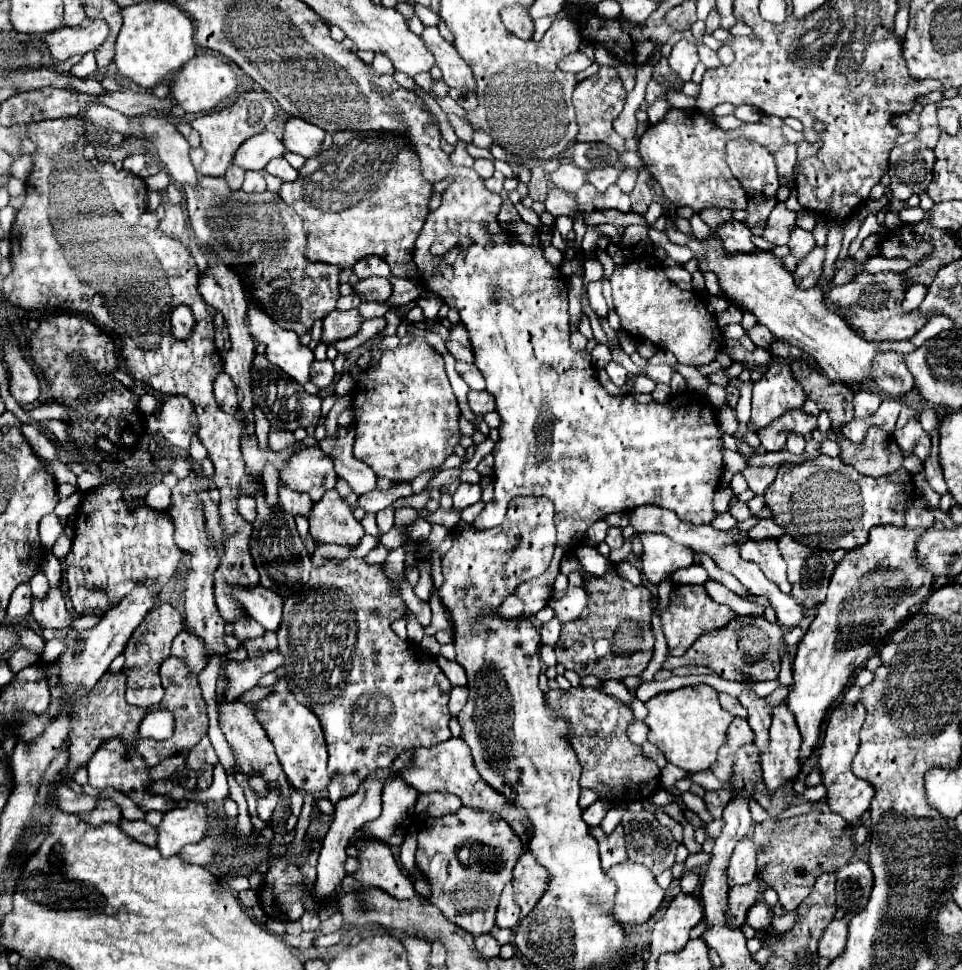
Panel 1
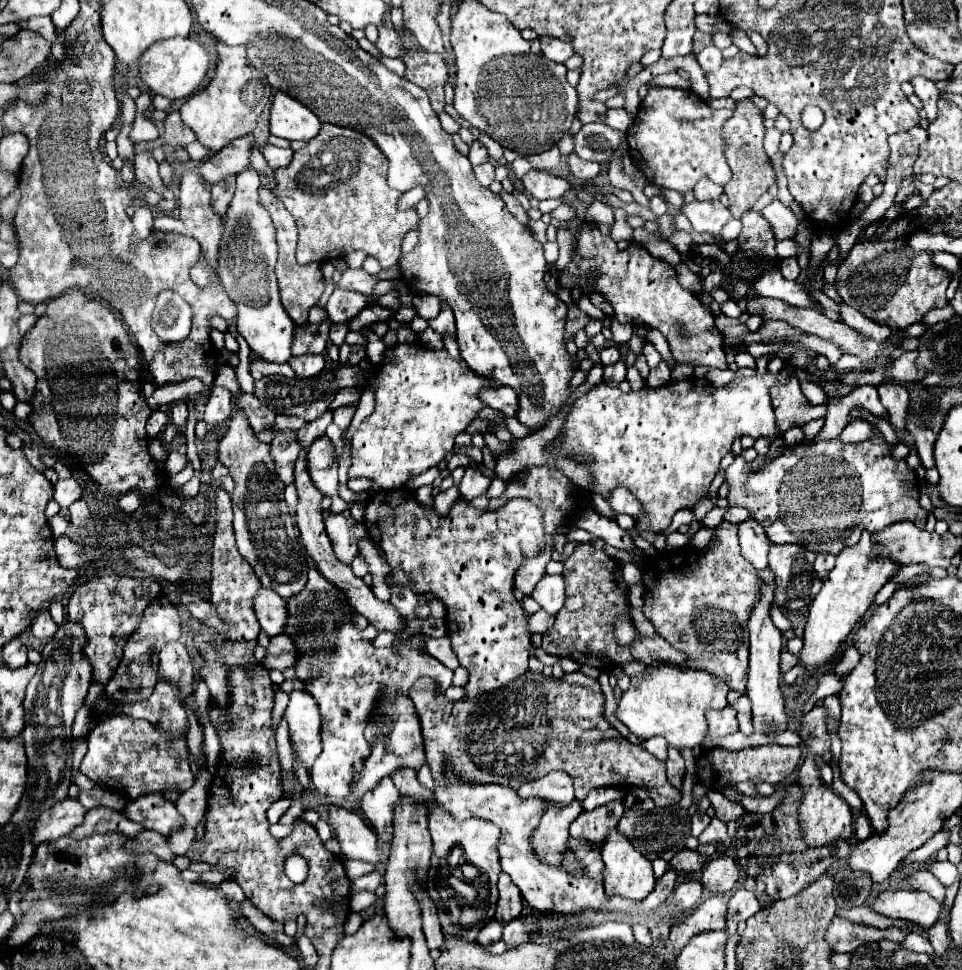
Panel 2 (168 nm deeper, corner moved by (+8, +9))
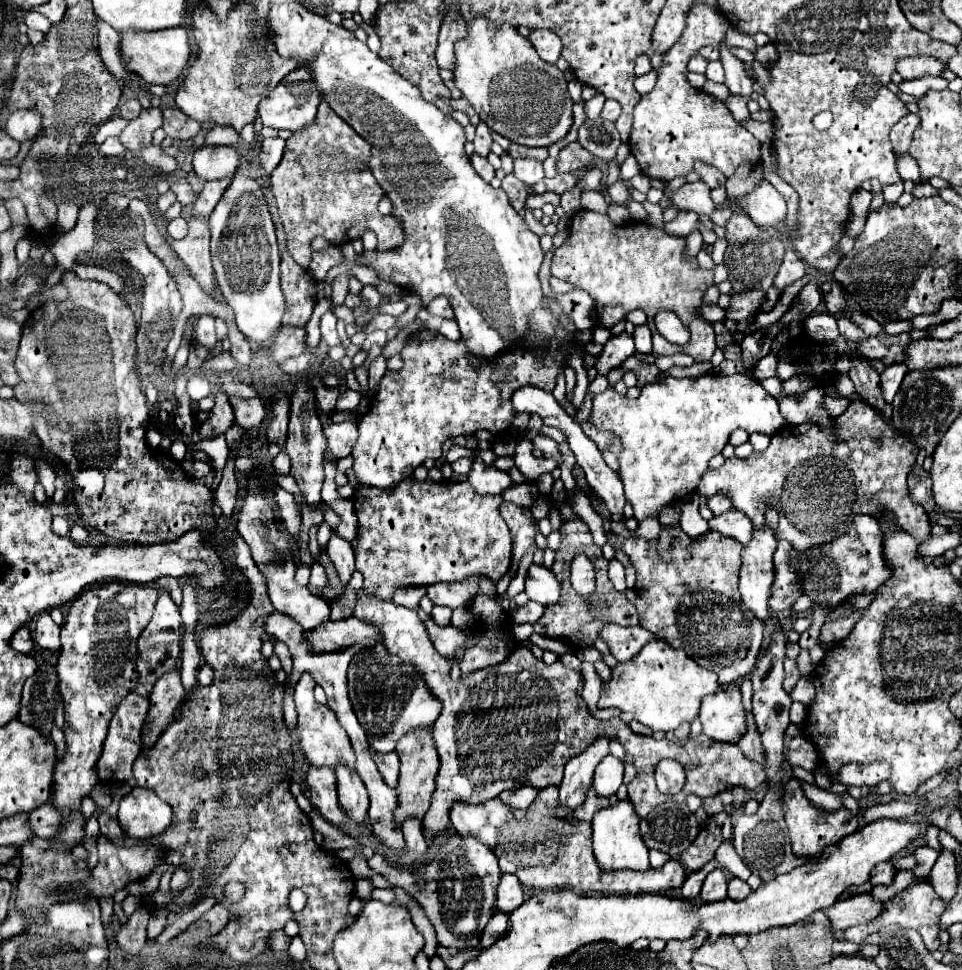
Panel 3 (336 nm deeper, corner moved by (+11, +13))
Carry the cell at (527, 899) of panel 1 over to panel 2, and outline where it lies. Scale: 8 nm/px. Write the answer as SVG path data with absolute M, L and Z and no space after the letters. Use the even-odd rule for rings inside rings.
M581 801L569 805L551 805L541 817L539 827L531 835L533 849L539 859L551 865L561 865L561 851L569 839L569 825L583 811Z

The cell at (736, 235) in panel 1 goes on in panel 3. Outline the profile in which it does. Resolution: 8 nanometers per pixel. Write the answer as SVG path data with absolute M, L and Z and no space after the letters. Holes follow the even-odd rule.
M686 183L678 191L670 195L672 203L680 211L692 211L696 215L712 215L716 211L716 203L710 197L710 189L704 187L704 183Z

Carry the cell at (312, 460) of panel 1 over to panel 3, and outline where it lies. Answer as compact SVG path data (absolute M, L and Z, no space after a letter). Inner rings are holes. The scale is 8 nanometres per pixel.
M344 421L344 423L330 423L324 427L324 437L328 441L324 457L340 459L350 455L352 443L356 441L356 421Z

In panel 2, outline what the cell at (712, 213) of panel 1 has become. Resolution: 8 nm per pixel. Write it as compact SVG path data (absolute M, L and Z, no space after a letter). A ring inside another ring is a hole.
M701 179L697 185L695 185L695 197L699 199L699 201L715 201L715 199L719 199L719 195L723 193L723 187L719 187L719 185L715 185L715 183L711 183L709 179Z

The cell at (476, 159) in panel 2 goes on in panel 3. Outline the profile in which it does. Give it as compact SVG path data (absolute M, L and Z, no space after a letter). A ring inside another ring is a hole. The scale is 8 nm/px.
M480 123L476 127L476 137L474 137L474 153L476 155L482 155L482 157L488 157L490 153L490 145L492 145L492 137L490 137L490 129Z

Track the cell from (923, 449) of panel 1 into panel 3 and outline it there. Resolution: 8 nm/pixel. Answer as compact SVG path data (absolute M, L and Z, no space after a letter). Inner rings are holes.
M894 363L894 365L890 365L890 367L880 375L882 397L884 397L886 403L892 403L894 395L896 395L898 389L900 389L900 383L902 383L906 371L908 371L908 369L904 367L904 363Z

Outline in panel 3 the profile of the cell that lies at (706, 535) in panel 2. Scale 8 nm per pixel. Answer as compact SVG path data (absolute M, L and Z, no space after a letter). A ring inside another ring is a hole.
M736 509L722 513L722 515L716 515L708 523L710 523L712 531L720 531L722 535L728 535L728 537L740 541L744 547L748 547L750 541L752 541L754 527L752 527L750 519Z

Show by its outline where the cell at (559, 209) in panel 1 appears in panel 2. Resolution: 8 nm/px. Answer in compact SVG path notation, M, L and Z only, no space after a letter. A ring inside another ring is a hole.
M535 169L525 173L521 181L523 181L523 185L525 183L529 185L529 189L525 189L525 191L531 193L539 201L541 199L559 199L559 197L565 195L565 191L571 189L571 185L565 179L561 179L561 177L553 175L553 173L535 171ZM527 177L529 177L529 181L525 181Z

